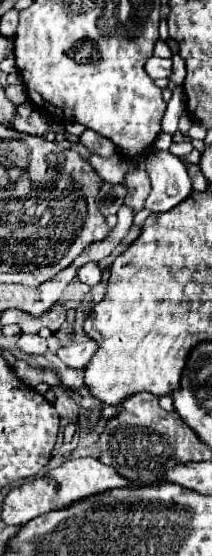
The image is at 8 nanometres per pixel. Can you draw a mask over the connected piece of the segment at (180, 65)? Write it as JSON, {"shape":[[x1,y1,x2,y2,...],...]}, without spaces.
{"shape":[[178,53,172,57,172,61,174,61,174,73,172,73,172,79,170,81,182,83,184,81,184,75,186,75,186,61]]}

